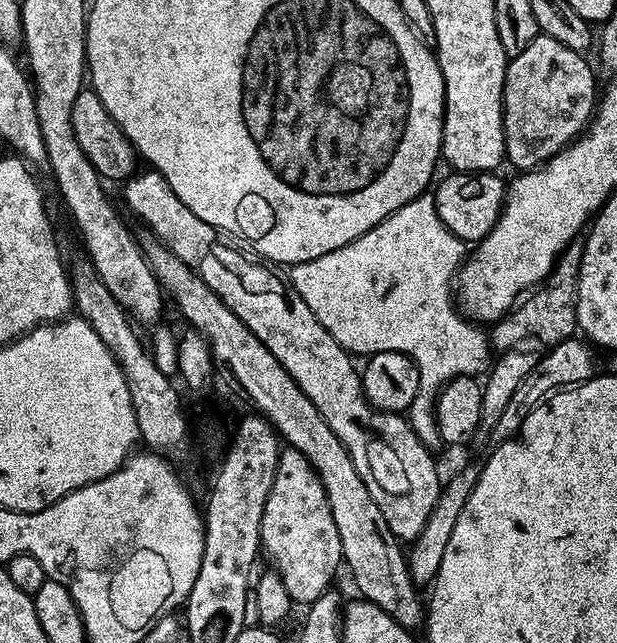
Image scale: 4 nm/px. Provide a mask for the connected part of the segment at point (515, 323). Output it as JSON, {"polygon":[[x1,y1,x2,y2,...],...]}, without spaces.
{"polygon":[[579,247,565,248,548,279,527,297,529,300,525,299,519,306,513,307,505,319,497,320,491,325,490,344,493,349,519,349,523,345,520,343,530,339,531,336,536,340,541,340,544,346,561,344,563,340,573,339,574,333,577,331,576,287,580,273,580,253]]}

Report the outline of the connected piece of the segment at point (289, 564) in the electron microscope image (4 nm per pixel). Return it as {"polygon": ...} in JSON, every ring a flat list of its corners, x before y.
{"polygon":[[285,447,280,453,280,461,274,474,274,482,270,486,270,494,266,498,266,506,262,510,262,526,260,527,260,547,263,555,268,555,271,567,282,578,282,586,286,586,286,594,297,605,307,606,322,598,322,594,333,587,332,579,336,571,341,571,344,555,342,542,338,538,338,526,334,526,334,514,330,514,330,502,326,498,326,490,318,478,318,474,310,466,310,462,298,450]]}

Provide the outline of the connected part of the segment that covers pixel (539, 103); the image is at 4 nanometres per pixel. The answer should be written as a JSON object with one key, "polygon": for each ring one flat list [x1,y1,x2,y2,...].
{"polygon":[[543,34,536,36,522,54,509,59,504,79,504,154,516,170,540,167,587,129,598,104,598,88,596,92,596,76,584,59,570,46]]}

